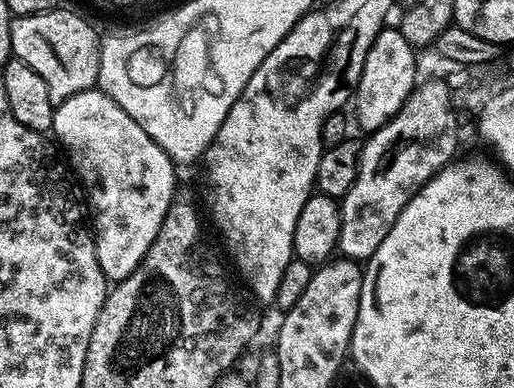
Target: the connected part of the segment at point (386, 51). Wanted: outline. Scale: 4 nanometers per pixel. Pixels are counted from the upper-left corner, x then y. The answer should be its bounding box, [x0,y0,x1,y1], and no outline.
[352,26,419,134]

